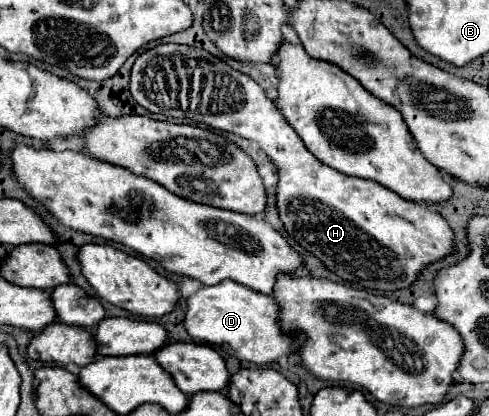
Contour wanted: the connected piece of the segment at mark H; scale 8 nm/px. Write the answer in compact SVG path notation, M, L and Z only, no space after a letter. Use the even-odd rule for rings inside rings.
M159 44L141 52L131 68L129 90L133 100L153 114L161 114L165 118L187 118L209 128L231 132L257 142L277 168L277 210L287 234L345 282L371 290L407 288L423 266L447 256L453 250L453 232L435 208L405 200L373 180L353 178L319 162L305 148L297 132L287 124L287 120L279 114L275 104L265 96L263 88L251 76L233 70L221 58L209 54L203 48Z

